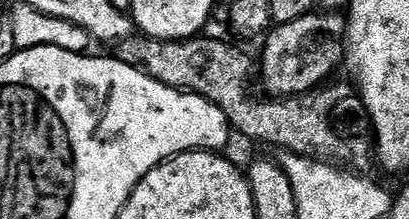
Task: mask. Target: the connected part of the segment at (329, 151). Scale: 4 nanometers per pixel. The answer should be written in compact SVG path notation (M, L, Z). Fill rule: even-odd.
M195 36L187 40L154 40L149 44L150 46L150 66L148 70L153 77L158 81L163 82L165 86L177 86L178 89L187 91L191 94L200 94L204 96L208 101L215 102L220 109L226 113L226 118L229 119L231 127L235 131L238 130L242 134L247 134L250 138L259 138L262 142L275 142L278 146L284 146L284 150L293 154L301 154L307 158L316 158L319 160L325 160L331 164L349 164L351 167L358 168L358 165L366 158L366 153L369 152L370 146L370 134L372 135L372 118L368 113L367 105L364 98L357 89L354 90L350 86L330 86L331 84L323 84L312 90L305 90L303 94L291 94L289 96L278 96L271 100L269 97L257 98L254 95L254 90L250 87L250 62L237 50L234 46L229 46L226 42L221 42L218 38L202 38L206 36Z

